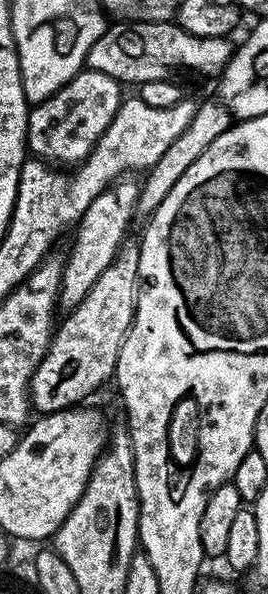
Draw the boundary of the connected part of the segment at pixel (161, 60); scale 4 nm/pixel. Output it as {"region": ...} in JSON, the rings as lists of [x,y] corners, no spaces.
{"region":[[[119,19],[114,23],[108,24],[107,29],[101,35],[101,39],[97,39],[97,43],[93,43],[93,47],[87,56],[86,68],[101,71],[121,83],[127,84],[128,81],[132,87],[144,85],[153,79],[188,83],[187,81],[193,80],[194,77],[218,78],[224,67],[229,63],[233,52],[233,45],[230,45],[232,42],[228,38],[193,35],[189,31],[185,31],[174,20],[129,21]]]}

